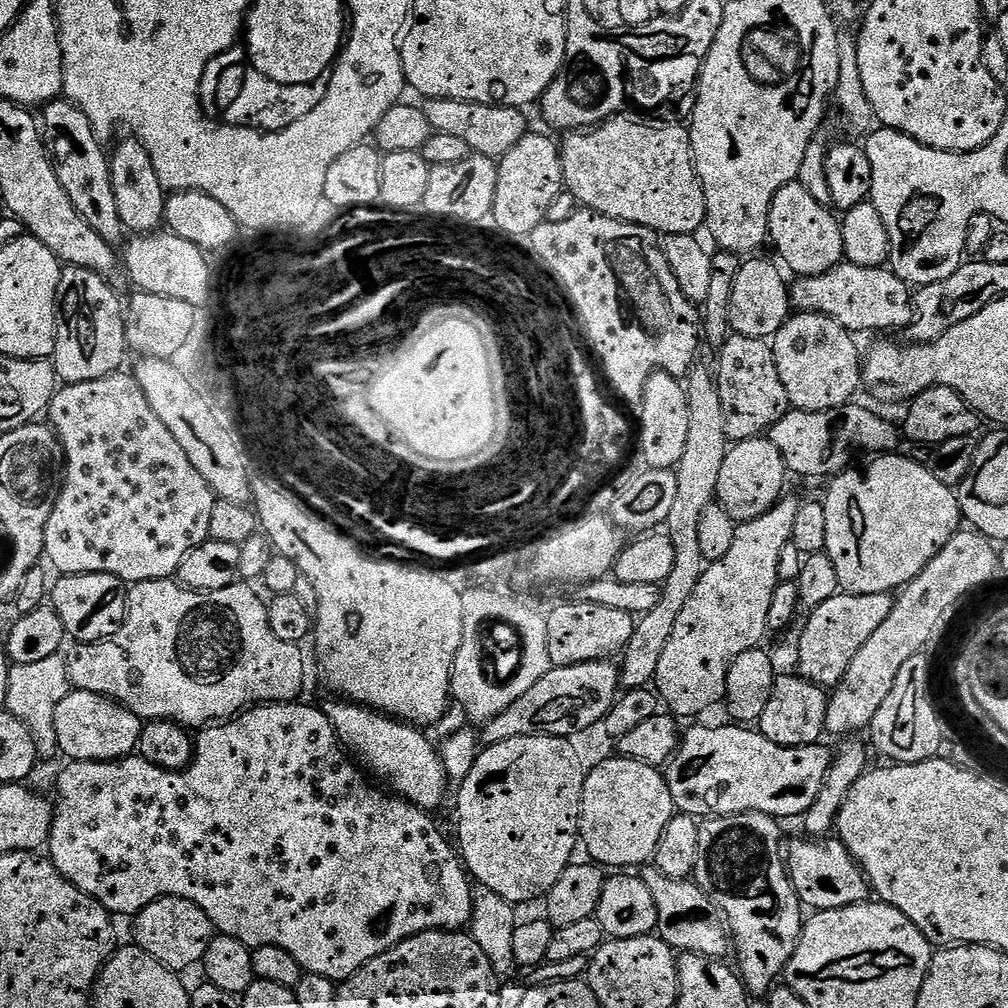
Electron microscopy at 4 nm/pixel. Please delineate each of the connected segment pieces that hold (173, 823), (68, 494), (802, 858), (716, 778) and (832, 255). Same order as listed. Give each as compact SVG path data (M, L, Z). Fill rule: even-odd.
M273 702L271 704L253 706L227 722L217 722L211 726L205 727L203 731L201 731L204 733L202 733L200 737L199 735L195 737L195 752L192 756L192 763L183 771L159 768L159 766L151 764L151 762L144 759L140 754L125 756L123 760L71 761L71 763L65 767L64 773L60 775L60 783L58 785L60 801L57 799L54 804L52 833L48 836L48 843L46 845L46 852L51 859L52 865L55 866L70 883L74 886L78 886L78 890L82 890L90 898L97 900L108 913L115 914L117 917L119 917L118 915L128 916L128 918L135 917L136 913L142 911L146 906L150 906L150 902L154 902L160 896L181 896L190 902L194 902L194 906L198 906L207 914L213 929L215 929L219 935L238 938L238 942L242 942L246 947L253 950L261 948L262 946L278 946L282 950L286 950L286 954L290 954L294 957L295 960L300 963L300 967L304 972L322 974L326 978L337 982L347 980L348 977L353 976L359 968L366 966L366 962L378 958L378 954L386 954L386 950L398 946L398 942L402 942L414 934L435 932L437 930L463 929L472 918L474 884L464 867L463 859L458 855L457 849L453 847L453 845L452 848L448 845L447 838L440 833L439 826L428 817L431 815L429 815L425 809L419 808L416 804L412 804L408 800L395 794L389 794L387 791L384 791L385 793L379 792L378 789L371 788L371 786L364 781L365 773L361 771L359 767L356 769L355 766L347 760L349 757L346 755L345 749L340 743L340 739L336 737L336 731L330 722L327 711L325 711L323 707L315 708L312 704L300 703L301 702Z
M121 370L112 372L106 378L98 378L90 382L78 382L77 384L64 384L52 398L50 405L50 423L56 430L56 437L64 447L64 463L66 475L64 485L60 488L60 497L54 506L54 514L50 514L50 522L46 522L46 542L44 543L44 556L54 567L57 573L73 576L74 574L114 574L118 579L127 582L129 585L137 584L143 580L167 580L175 577L182 566L182 558L190 554L202 542L210 539L210 514L214 514L214 506L217 502L217 495L194 470L190 458L178 446L174 434L166 430L162 418L150 410L150 402L146 402L146 394L142 394L142 386L138 386L135 375L126 374Z
M803 838L787 845L788 877L805 909L825 912L863 904L869 899L870 885L860 864L838 838Z
M731 726L732 728L692 728L680 737L680 747L666 765L666 779L677 813L697 818L714 816L737 816L747 812L761 812L767 816L785 818L784 816L803 817L832 765L833 749L824 748L823 743L807 744L797 748L778 746L770 742L759 732L748 726Z
M798 182L782 186L782 190L774 194L768 235L770 244L776 247L777 254L784 259L783 267L789 273L796 272L797 277L826 274L844 260L842 230L837 213L829 205L818 202L818 198L810 195Z

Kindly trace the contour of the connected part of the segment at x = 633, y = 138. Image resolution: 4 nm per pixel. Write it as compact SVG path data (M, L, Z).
M621 114L587 130L577 130L563 137L560 144L560 161L564 175L564 187L574 194L577 205L592 212L606 214L606 218L625 220L638 226L646 226L657 234L691 236L705 227L708 211L704 188L696 172L692 158L692 133L680 122L645 122L640 118L627 120Z

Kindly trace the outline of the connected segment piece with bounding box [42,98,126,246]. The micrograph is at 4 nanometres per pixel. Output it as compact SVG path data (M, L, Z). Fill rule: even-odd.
M61 98L54 100L50 104L43 105L44 122L42 118L42 135L48 155L55 161L58 181L62 184L66 194L70 196L70 201L74 204L74 209L85 219L106 242L113 246L119 245L119 240L123 241L126 236L126 229L122 218L118 214L118 202L114 202L114 186L112 185L112 165L109 153L104 148L105 145L94 134L90 126L90 118L82 114L82 110L77 104L72 104L68 99Z

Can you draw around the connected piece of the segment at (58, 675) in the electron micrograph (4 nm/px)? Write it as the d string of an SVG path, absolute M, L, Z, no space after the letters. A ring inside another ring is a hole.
M57 654L39 662L15 664L9 667L7 698L4 706L30 730L40 760L55 760L61 753L57 744L54 715L59 703L71 691L68 665L63 655Z

